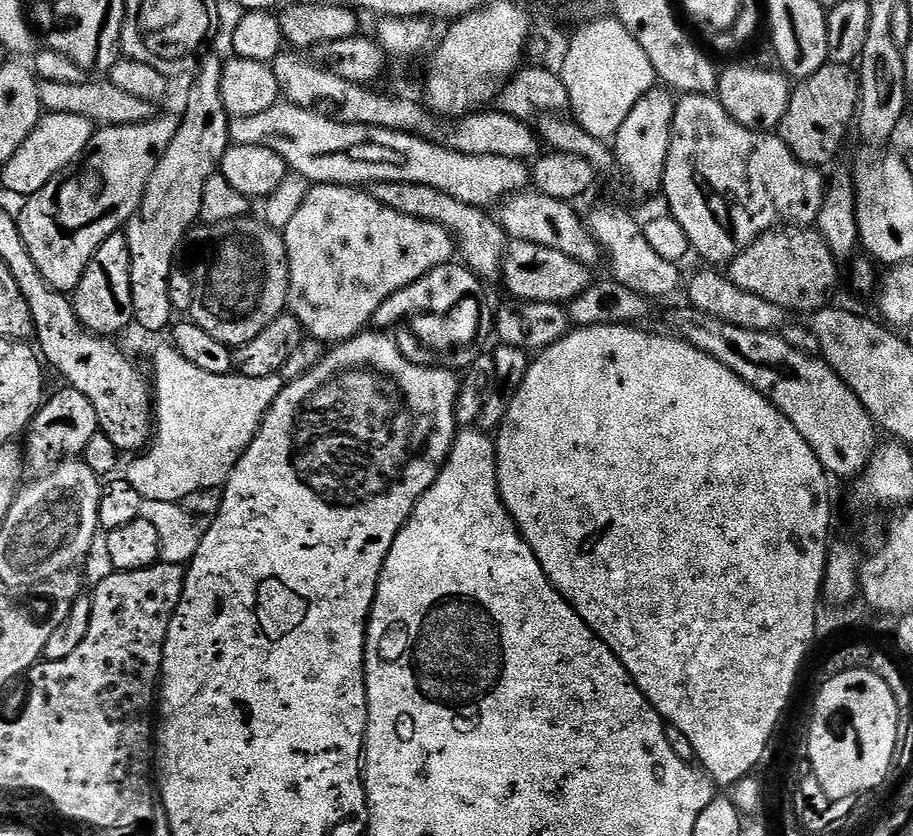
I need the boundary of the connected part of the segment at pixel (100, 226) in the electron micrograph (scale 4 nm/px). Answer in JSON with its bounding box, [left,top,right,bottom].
[50,121,165,261]

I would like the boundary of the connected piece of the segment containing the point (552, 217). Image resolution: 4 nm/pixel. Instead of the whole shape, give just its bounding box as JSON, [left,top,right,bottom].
[502,194,600,266]

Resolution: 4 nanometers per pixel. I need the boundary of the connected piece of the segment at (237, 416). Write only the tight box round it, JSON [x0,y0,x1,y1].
[126,340,286,504]

